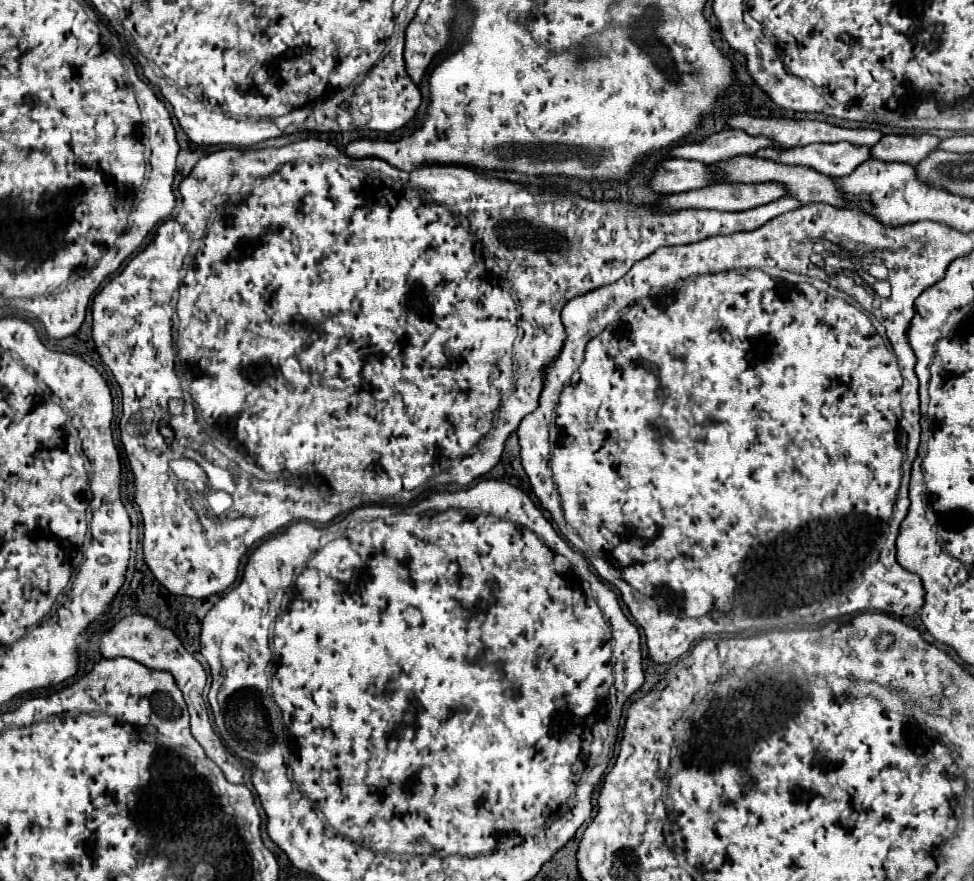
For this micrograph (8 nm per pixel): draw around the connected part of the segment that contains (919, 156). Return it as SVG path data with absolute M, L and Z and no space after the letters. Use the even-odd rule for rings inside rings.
M932 134L920 136L884 136L874 148L872 158L884 162L908 162L918 164L938 148L940 140Z

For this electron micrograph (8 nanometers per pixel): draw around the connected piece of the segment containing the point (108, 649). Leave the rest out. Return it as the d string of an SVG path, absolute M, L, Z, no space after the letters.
M142 614L126 616L124 620L120 620L112 630L108 630L102 636L102 656L104 658L120 658L120 656L126 656L126 658L138 660L140 664L146 664L152 670L166 670L166 672L170 672L174 676L178 688L184 694L184 700L186 700L186 706L188 706L188 712L190 712L192 736L196 738L196 742L204 748L206 756L214 764L220 766L220 770L224 772L224 776L230 782L234 782L234 784L242 784L244 782L244 772L248 770L248 766L242 760L238 760L224 746L224 742L214 734L212 724L208 720L208 712L206 712L206 706L204 706L204 700L202 700L202 690L204 690L204 684L206 684L206 672L204 672L202 664L198 660L194 660L186 652L186 648L182 646L182 642L178 640L178 636L172 630L162 628L160 624L156 624L154 618L148 618L148 616L142 616Z

